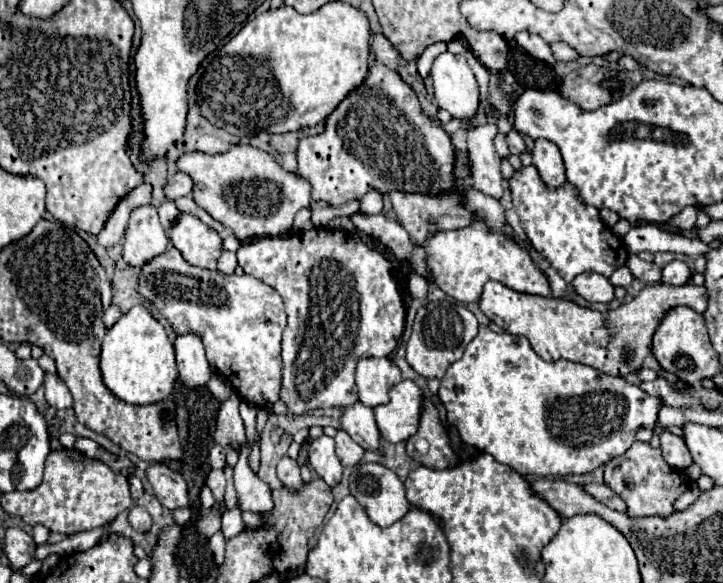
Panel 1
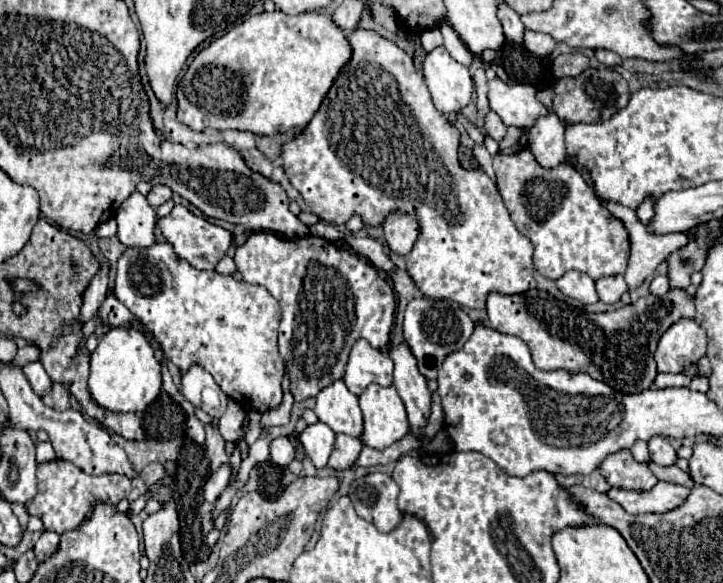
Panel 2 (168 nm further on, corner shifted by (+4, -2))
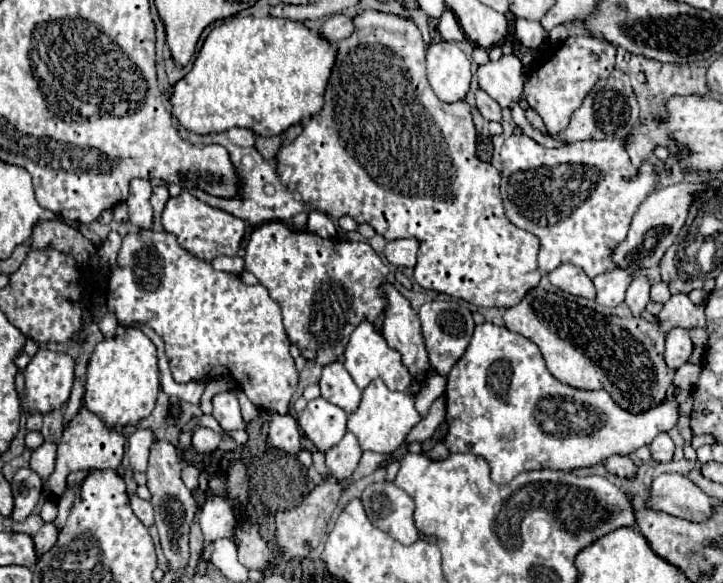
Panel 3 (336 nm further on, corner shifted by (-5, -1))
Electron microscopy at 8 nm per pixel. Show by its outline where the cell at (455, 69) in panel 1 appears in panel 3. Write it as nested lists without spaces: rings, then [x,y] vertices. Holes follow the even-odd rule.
[[[439,41],[427,47],[427,79],[435,95],[453,103],[467,95],[473,71],[465,53],[453,41]]]

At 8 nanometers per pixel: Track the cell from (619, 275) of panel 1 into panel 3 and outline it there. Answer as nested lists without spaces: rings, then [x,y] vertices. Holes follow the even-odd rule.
[[[611,269],[609,273],[601,273],[601,277],[593,277],[595,285],[595,301],[605,307],[617,307],[625,299],[625,291],[631,283],[631,275],[625,269]]]

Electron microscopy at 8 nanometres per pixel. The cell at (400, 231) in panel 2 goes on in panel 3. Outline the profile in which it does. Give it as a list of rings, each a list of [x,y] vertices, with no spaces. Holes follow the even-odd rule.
[[[395,239],[385,245],[385,257],[391,265],[397,267],[415,267],[417,263],[417,239]]]

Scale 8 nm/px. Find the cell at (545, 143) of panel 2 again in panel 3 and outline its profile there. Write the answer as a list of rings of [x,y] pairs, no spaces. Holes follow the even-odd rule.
[[[581,35],[569,37],[549,61],[545,61],[527,81],[525,81],[525,97],[529,107],[533,107],[547,125],[549,133],[561,133],[571,119],[571,113],[583,103],[585,95],[593,89],[599,79],[611,75],[615,65],[615,47],[607,41]]]

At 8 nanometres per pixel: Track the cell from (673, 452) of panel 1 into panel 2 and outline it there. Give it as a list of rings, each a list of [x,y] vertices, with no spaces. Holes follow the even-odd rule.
[[[664,436],[650,438],[648,448],[650,448],[650,460],[654,460],[658,466],[672,466],[678,460],[676,450],[670,446],[670,442]]]

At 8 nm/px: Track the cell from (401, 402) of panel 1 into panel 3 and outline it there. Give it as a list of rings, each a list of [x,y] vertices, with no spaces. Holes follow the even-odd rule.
[[[381,379],[371,381],[361,391],[359,407],[347,415],[347,431],[351,431],[363,451],[375,453],[393,453],[407,437],[407,433],[421,421],[419,413],[413,407],[413,395],[403,391],[391,391]]]

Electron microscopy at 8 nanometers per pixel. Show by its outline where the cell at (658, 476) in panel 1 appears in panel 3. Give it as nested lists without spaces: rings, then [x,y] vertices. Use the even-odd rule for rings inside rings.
[[[613,455],[605,461],[605,469],[611,473],[611,475],[617,475],[617,477],[635,477],[637,473],[637,467],[635,463],[625,457],[625,455]]]

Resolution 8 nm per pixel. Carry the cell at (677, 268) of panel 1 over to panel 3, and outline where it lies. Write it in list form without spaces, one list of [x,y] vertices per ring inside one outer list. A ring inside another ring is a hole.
[[[655,283],[655,285],[651,287],[651,301],[655,301],[655,303],[665,303],[669,297],[671,297],[671,293],[669,293],[669,287],[667,287],[665,283]]]

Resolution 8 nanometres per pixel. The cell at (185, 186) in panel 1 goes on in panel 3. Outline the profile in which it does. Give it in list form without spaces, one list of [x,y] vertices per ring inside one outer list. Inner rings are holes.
[[[153,187],[151,205],[153,205],[153,211],[155,211],[155,223],[159,221],[161,211],[163,211],[163,207],[165,207],[167,199],[169,199],[169,191],[167,191],[167,187]]]

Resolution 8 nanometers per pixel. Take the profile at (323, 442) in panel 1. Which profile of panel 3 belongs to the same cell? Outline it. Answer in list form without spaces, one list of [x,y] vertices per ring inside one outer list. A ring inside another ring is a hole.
[[[323,397],[307,401],[307,407],[297,415],[297,421],[319,451],[337,445],[347,433],[347,413]]]

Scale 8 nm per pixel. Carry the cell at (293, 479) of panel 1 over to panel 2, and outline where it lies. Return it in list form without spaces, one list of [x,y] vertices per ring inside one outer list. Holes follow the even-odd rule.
[[[276,438],[270,444],[270,458],[274,464],[286,468],[294,460],[294,446],[288,438]]]

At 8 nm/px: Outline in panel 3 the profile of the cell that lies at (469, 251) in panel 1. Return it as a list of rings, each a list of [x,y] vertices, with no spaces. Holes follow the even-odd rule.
[[[365,9],[353,17],[353,25],[355,25],[355,31],[347,39],[337,43],[337,57],[335,57],[335,65],[331,71],[331,79],[325,89],[323,109],[317,115],[313,115],[307,123],[303,123],[303,131],[293,143],[283,145],[277,151],[275,159],[277,159],[277,175],[281,177],[281,183],[289,191],[299,191],[305,203],[313,205],[317,211],[327,213],[333,221],[337,221],[343,215],[349,215],[357,223],[369,223],[387,241],[415,237],[421,245],[423,255],[419,255],[419,259],[417,259],[417,267],[415,267],[413,277],[423,289],[433,289],[433,291],[445,293],[449,297],[459,297],[459,299],[463,299],[471,305],[477,305],[477,307],[513,307],[513,305],[517,305],[525,297],[525,293],[529,289],[533,289],[541,279],[541,273],[537,267],[539,241],[531,233],[517,229],[505,217],[505,209],[503,209],[501,197],[499,197],[501,173],[493,165],[483,163],[475,153],[477,151],[477,131],[475,131],[475,125],[471,119],[471,105],[465,99],[455,101],[455,103],[443,103],[433,93],[433,89],[427,81],[427,73],[425,73],[425,43],[421,39],[421,31],[417,29],[417,25],[409,17]]]

